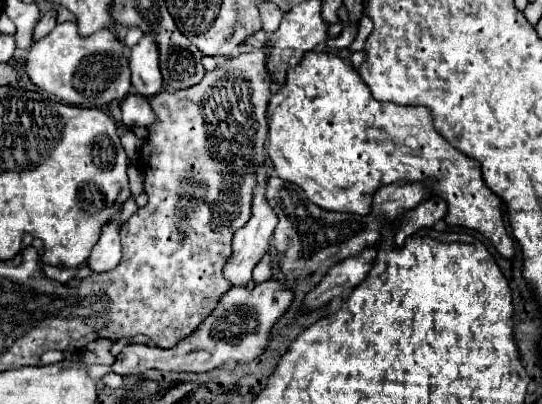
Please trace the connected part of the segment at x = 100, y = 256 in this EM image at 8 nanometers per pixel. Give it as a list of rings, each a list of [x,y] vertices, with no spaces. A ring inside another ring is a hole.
[[[120,211],[102,227],[98,243],[92,247],[90,253],[90,269],[100,273],[100,271],[110,271],[120,263],[122,259],[122,243],[120,243]]]

